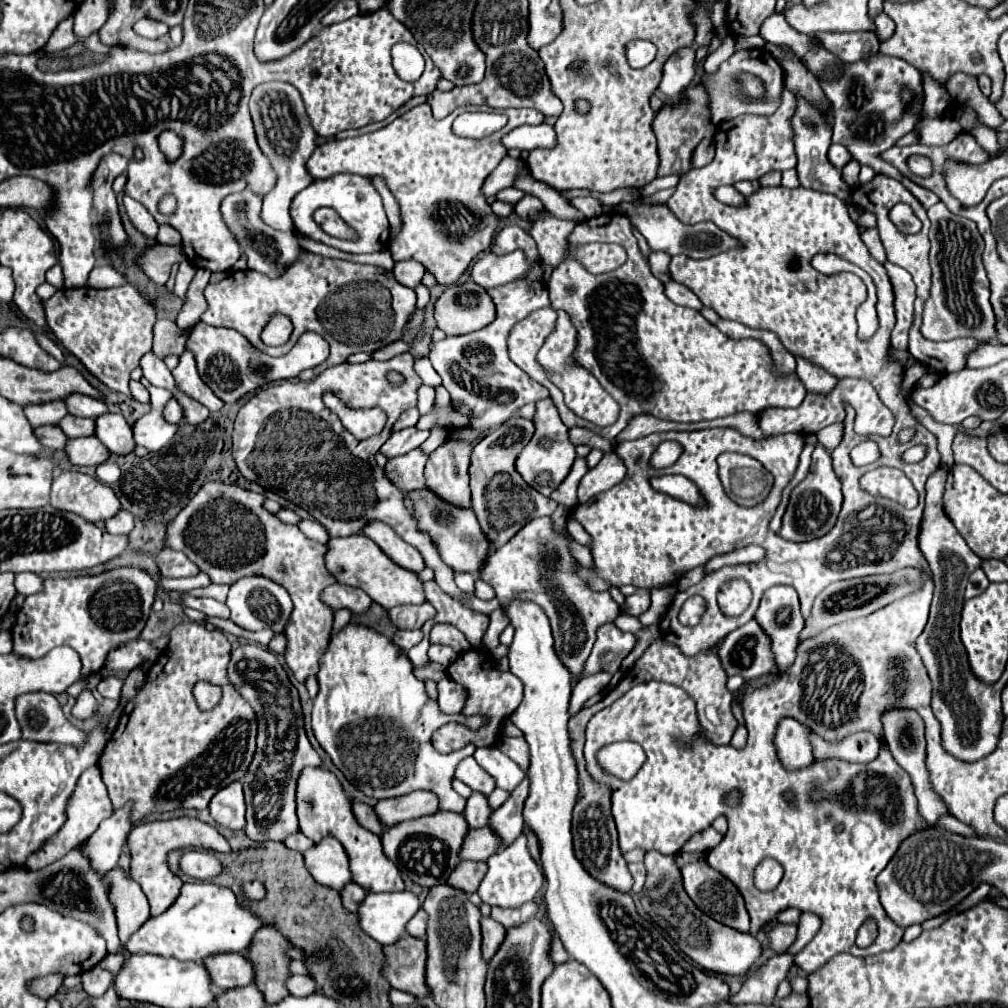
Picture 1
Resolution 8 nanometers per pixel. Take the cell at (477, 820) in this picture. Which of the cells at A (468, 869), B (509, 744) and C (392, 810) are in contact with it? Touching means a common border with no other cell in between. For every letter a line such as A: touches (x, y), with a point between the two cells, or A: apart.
A: apart
B: apart
C: apart

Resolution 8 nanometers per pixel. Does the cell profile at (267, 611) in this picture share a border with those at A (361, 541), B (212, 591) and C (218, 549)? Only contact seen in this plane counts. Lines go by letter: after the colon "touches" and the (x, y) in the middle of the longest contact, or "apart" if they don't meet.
A: apart
B: touches (227, 594)
C: touches (288, 595)

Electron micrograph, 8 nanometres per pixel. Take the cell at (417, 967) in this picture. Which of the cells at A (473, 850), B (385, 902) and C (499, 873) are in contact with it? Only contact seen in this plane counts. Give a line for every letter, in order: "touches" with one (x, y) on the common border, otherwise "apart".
A: apart
B: touches (394, 942)
C: apart

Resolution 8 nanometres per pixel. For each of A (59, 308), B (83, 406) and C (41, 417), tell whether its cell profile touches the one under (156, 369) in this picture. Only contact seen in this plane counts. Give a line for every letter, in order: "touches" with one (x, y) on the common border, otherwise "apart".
A: touches (142, 356)
B: apart
C: apart

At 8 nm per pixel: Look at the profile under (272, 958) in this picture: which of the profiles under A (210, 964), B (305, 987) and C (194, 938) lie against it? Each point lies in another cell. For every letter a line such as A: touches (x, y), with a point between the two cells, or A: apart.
A: touches (251, 966)
B: touches (284, 984)
C: touches (252, 938)

